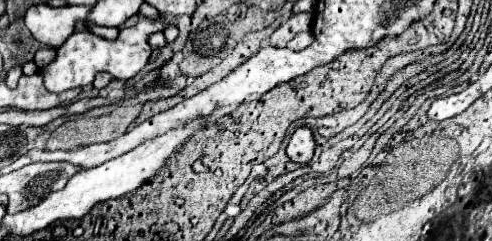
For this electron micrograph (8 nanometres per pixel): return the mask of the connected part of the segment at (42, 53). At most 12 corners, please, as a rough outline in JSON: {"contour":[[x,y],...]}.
{"contour":[[49,47],[35,53],[35,65],[43,69],[55,59]]}

